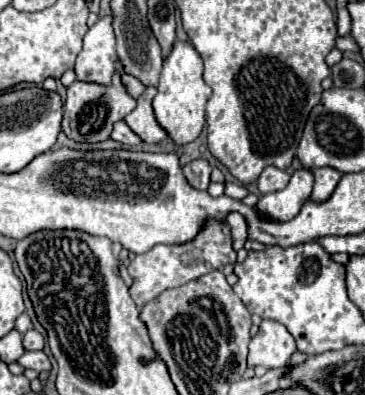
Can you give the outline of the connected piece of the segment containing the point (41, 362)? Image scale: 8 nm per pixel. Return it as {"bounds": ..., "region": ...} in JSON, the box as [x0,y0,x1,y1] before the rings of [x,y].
{"bounds":[18,352,52,372],"region":[[[24,352],[18,360],[24,368],[32,368],[36,372],[44,372],[44,370],[50,370],[52,364],[48,360],[48,356],[44,352]]]}

